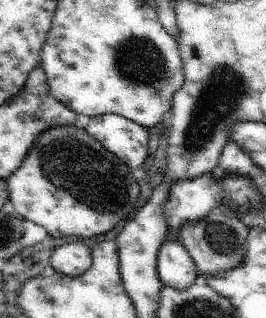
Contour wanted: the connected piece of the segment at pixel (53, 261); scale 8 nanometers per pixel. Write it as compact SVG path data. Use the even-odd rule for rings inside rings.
M73 240L53 251L49 262L49 271L78 277L83 275L91 265L91 249L87 245L83 245L81 241Z

